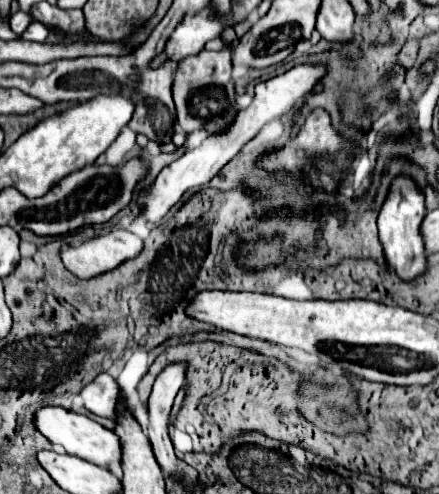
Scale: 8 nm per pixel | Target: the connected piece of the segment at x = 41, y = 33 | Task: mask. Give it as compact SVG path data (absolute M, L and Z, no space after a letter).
M33 20L32 24L28 26L28 30L22 34L22 38L26 40L32 40L32 42L42 43L48 38L49 30L42 23L37 20Z

